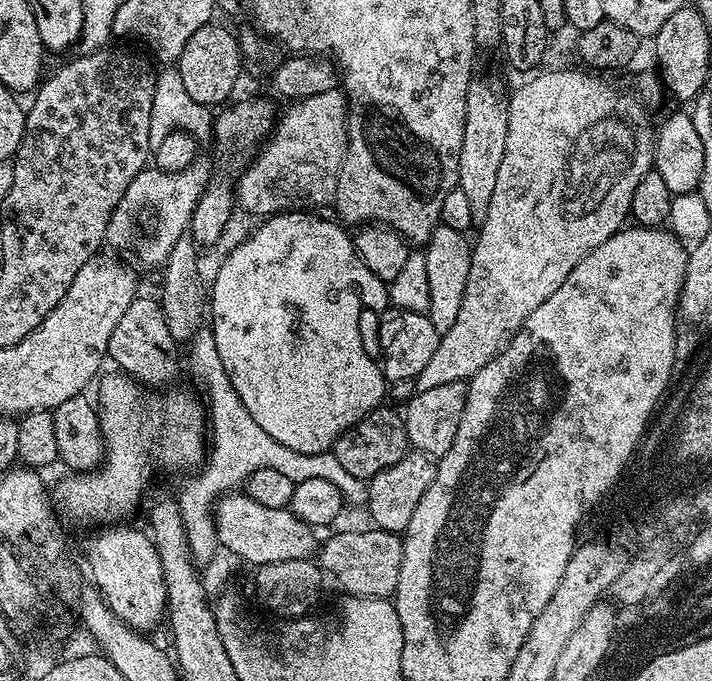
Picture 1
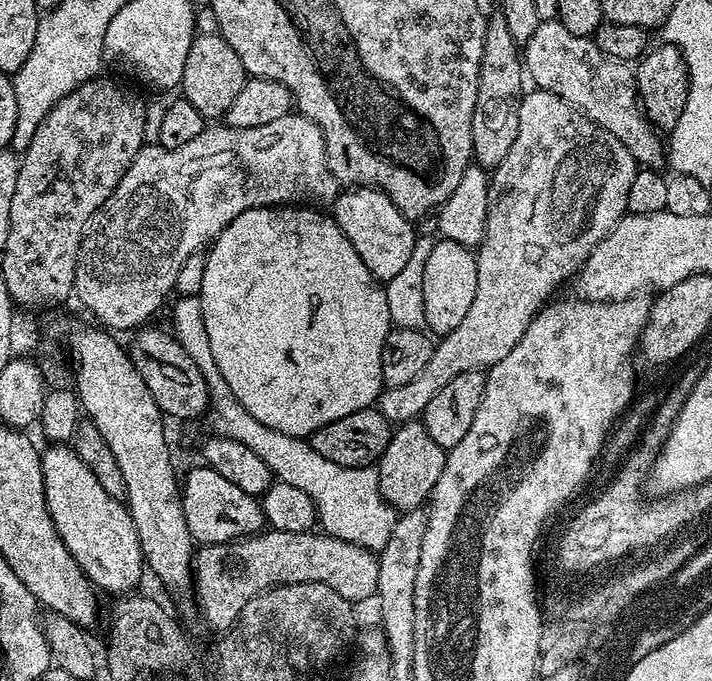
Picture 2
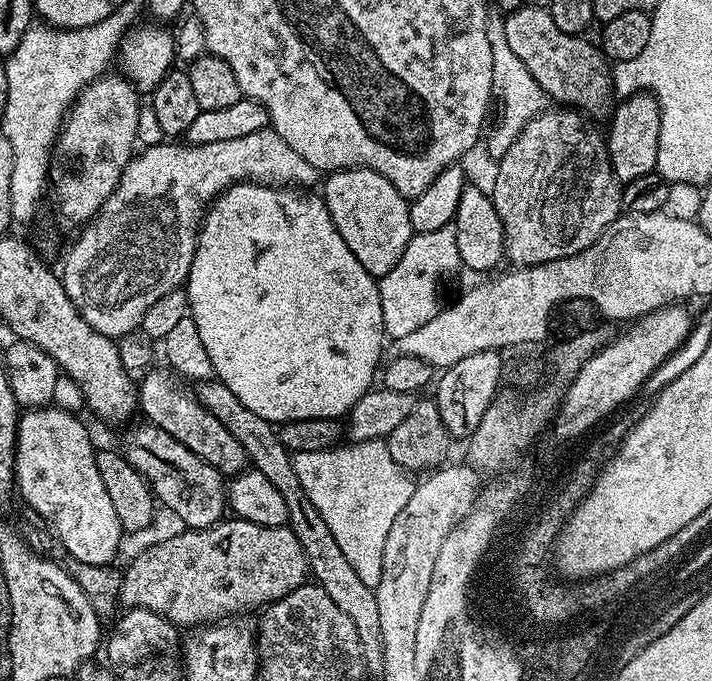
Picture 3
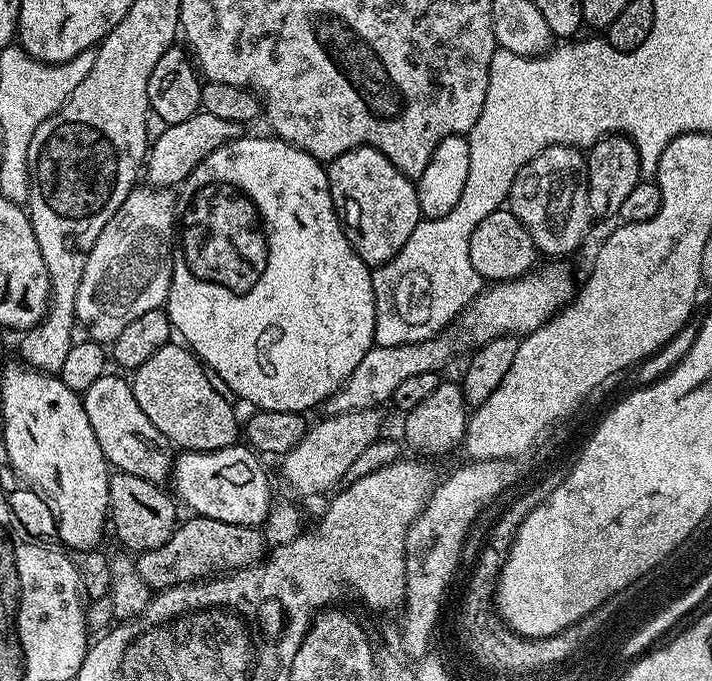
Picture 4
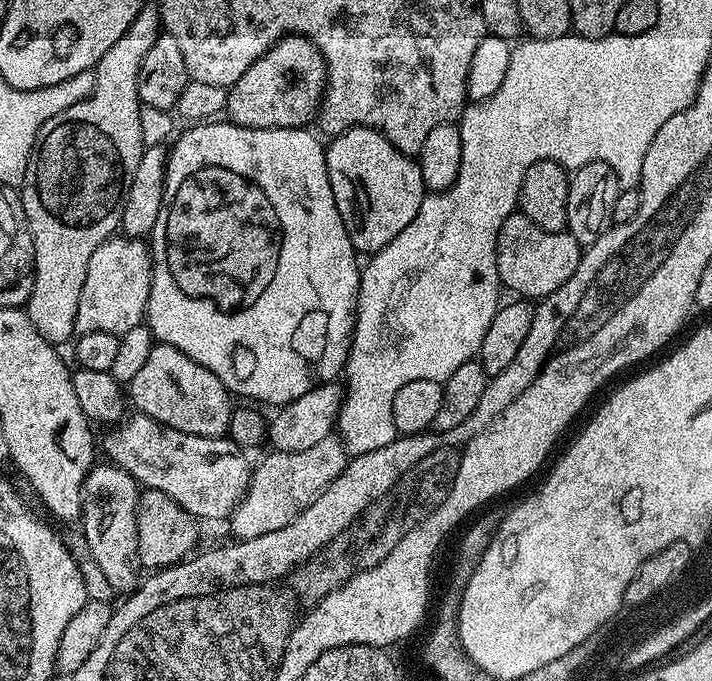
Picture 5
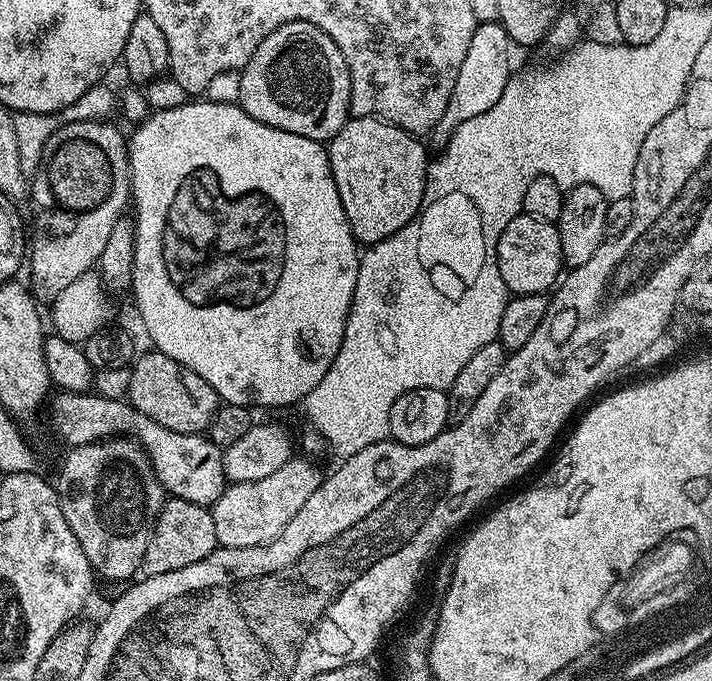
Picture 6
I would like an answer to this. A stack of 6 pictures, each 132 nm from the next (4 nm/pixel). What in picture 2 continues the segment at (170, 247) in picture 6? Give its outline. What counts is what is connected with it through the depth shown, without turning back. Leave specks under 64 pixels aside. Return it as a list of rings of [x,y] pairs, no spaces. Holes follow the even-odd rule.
[[[277,206],[274,208],[251,208],[234,222],[230,222],[211,241],[204,257],[206,274],[202,274],[202,286],[198,297],[201,302],[202,316],[205,318],[206,335],[210,340],[211,353],[217,363],[218,370],[232,391],[232,397],[242,404],[246,410],[262,424],[271,430],[281,431],[282,434],[308,438],[312,432],[336,422],[346,415],[354,414],[363,408],[373,407],[379,401],[382,389],[385,387],[382,378],[382,350],[394,325],[390,318],[390,310],[386,306],[384,284],[366,270],[362,258],[350,246],[350,238],[342,234],[331,215],[322,213],[312,206]]]

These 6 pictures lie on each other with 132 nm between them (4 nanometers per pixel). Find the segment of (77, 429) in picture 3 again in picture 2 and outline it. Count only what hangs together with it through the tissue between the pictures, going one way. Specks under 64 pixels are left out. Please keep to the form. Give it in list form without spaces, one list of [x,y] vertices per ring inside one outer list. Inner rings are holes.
[[[45,447],[40,465],[44,471],[46,506],[62,542],[66,542],[66,550],[74,554],[78,566],[82,566],[97,589],[105,588],[115,594],[131,593],[144,572],[146,576],[146,565],[142,546],[138,542],[138,530],[134,530],[127,507],[102,490],[90,466],[78,458],[75,447]]]

